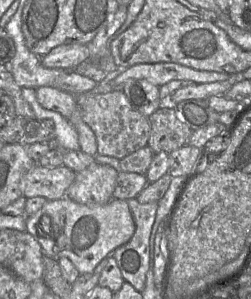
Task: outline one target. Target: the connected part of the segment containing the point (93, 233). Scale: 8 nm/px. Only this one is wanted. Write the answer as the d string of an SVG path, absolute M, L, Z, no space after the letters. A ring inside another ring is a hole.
M68 197L48 200L37 212L25 217L27 232L40 244L43 255L55 260L68 258L79 274L93 271L101 260L127 243L135 232L135 223L127 200L115 198L104 205L79 204ZM43 215L49 217L46 225L52 229L50 237L39 233L39 221Z

